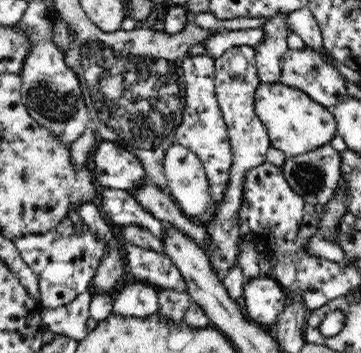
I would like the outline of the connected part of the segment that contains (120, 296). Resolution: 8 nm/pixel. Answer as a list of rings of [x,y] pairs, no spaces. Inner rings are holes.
[[[136,281],[131,286],[119,287],[113,295],[111,315],[148,319],[158,311],[159,289]]]

